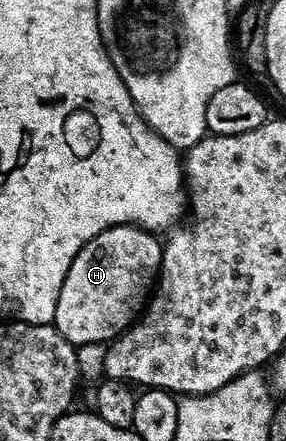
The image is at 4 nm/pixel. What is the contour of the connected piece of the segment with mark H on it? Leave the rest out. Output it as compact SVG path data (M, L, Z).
M135 224L111 226L94 236L94 240L87 242L78 252L78 256L74 256L66 272L66 280L62 280L62 292L58 292L54 323L58 333L75 347L95 342L109 343L120 337L139 319L155 287L163 251L161 239L153 231L143 230Z

